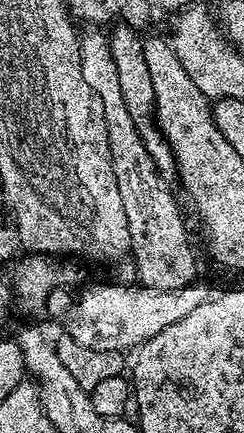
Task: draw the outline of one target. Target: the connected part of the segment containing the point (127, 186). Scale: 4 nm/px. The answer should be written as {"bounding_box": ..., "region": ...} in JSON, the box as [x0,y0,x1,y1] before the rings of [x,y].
{"bounding_box":[79,29,198,291],"region":[[[89,29],[79,39],[79,65],[83,73],[83,81],[91,85],[91,93],[103,105],[103,121],[107,127],[107,145],[111,151],[111,165],[115,169],[115,181],[119,185],[119,197],[123,197],[123,213],[127,213],[127,229],[131,233],[131,259],[137,262],[137,275],[140,286],[150,287],[156,291],[178,291],[189,286],[198,278],[197,259],[193,256],[193,247],[189,244],[189,231],[185,228],[185,219],[181,216],[181,207],[175,196],[169,192],[166,180],[157,171],[155,161],[143,145],[139,133],[135,129],[135,121],[131,121],[131,113],[127,113],[127,105],[123,102],[123,93],[119,86],[119,73],[115,70],[115,59],[111,57],[111,45],[108,34],[101,29]]]}

